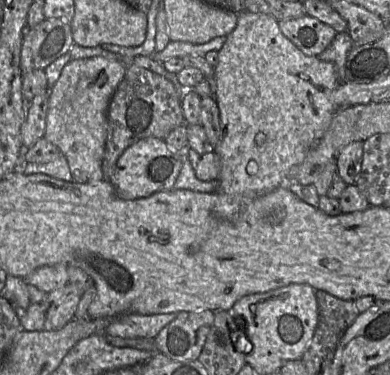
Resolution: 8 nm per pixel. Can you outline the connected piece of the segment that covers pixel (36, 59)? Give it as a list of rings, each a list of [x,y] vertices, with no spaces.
[[[45,18],[34,27],[26,26],[20,59],[22,78],[31,70],[45,69],[73,44],[71,25],[59,19]]]

